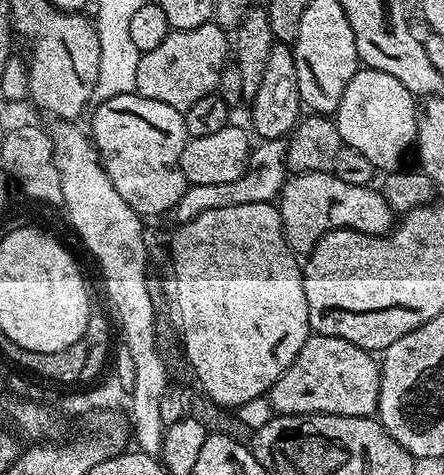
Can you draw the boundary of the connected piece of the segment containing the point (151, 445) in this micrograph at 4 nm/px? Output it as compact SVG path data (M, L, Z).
M58 122L55 125L55 128L49 129L49 134L54 140L54 161L62 179L60 182L61 207L66 208L66 216L70 219L71 226L78 231L83 246L94 255L94 260L98 263L99 270L102 271L102 284L106 287L106 296L110 299L115 314L118 315L119 326L122 327L121 343L128 350L128 354L132 354L132 366L136 369L136 378L128 390L128 396L130 396L128 423L132 440L137 451L149 456L158 456L162 451L162 439L166 433L166 425L160 418L160 398L164 398L168 381L166 381L166 364L162 361L161 354L157 352L158 336L154 333L154 300L150 297L150 284L146 281L146 236L142 233L144 220L138 213L132 211L128 202L120 198L120 194L116 194L91 137L83 129L82 133L77 128L79 126L77 123Z

